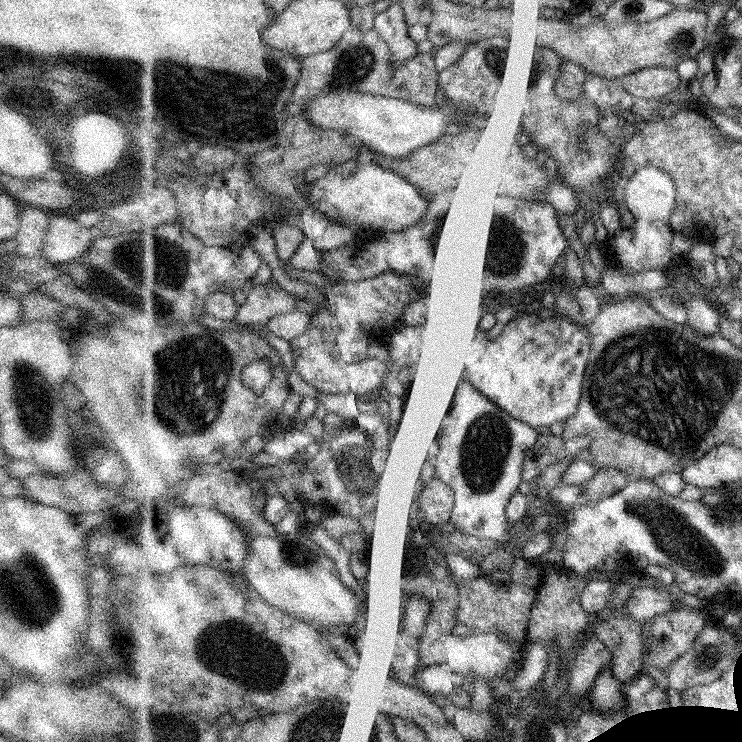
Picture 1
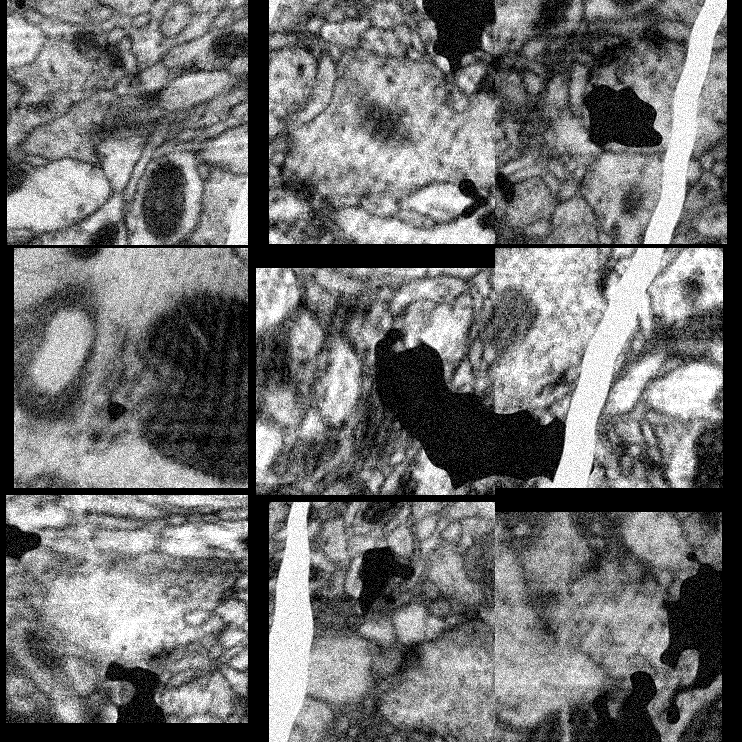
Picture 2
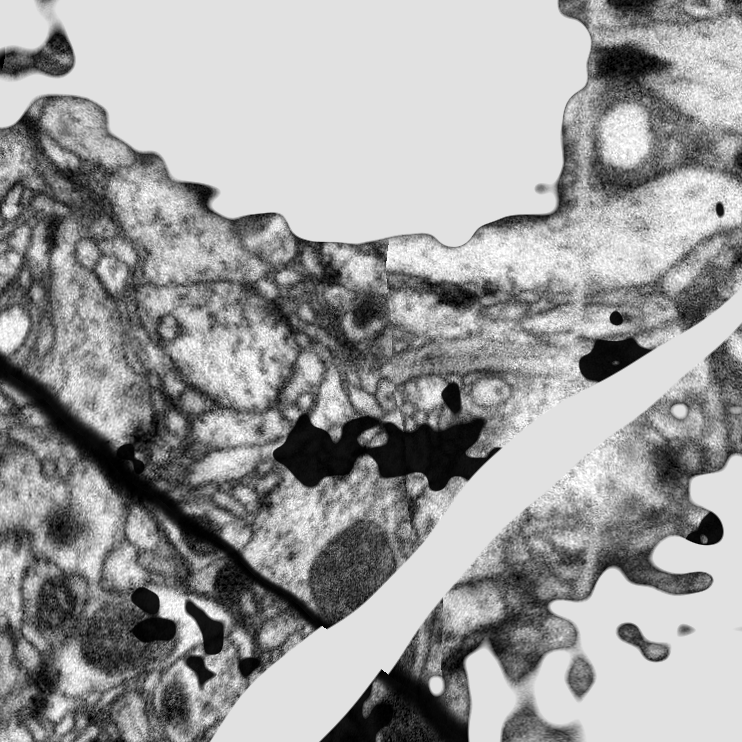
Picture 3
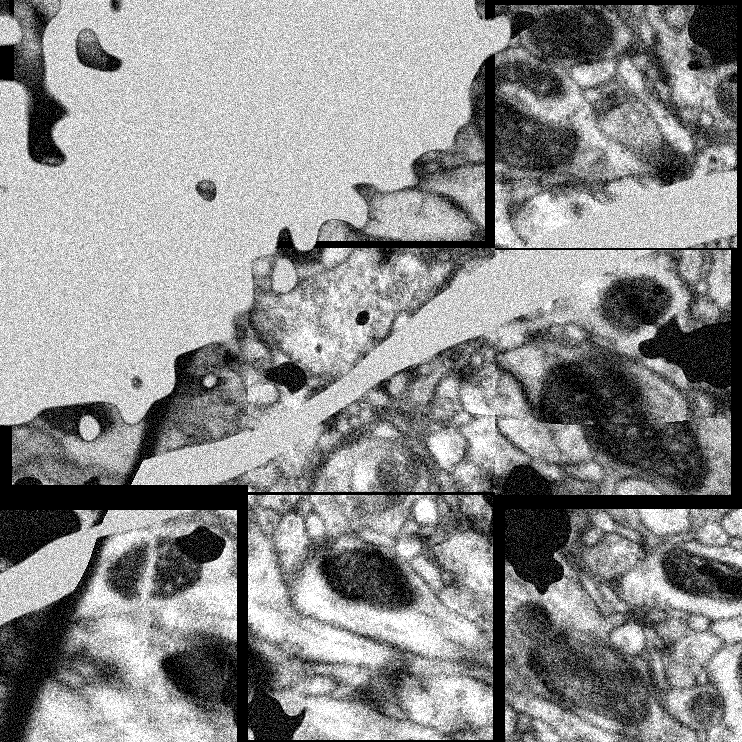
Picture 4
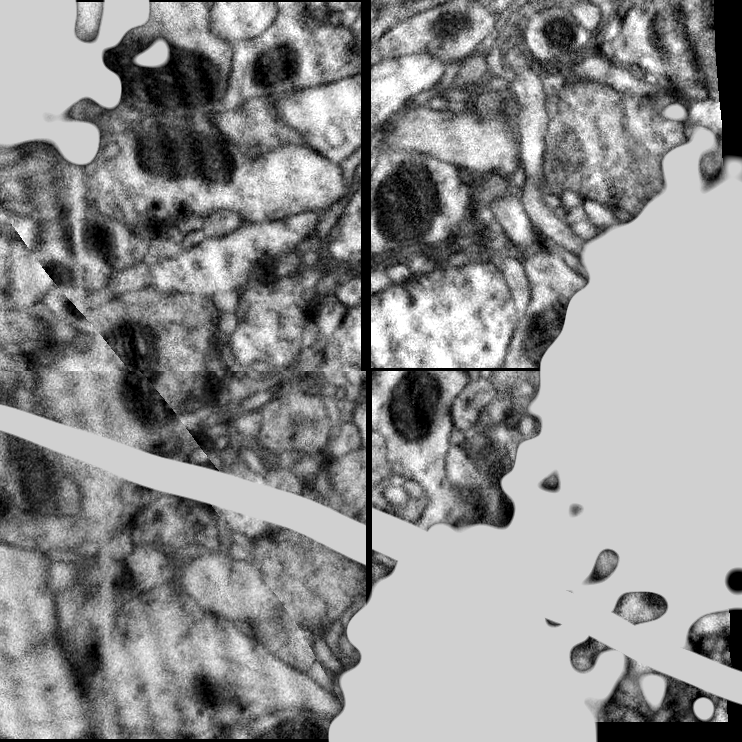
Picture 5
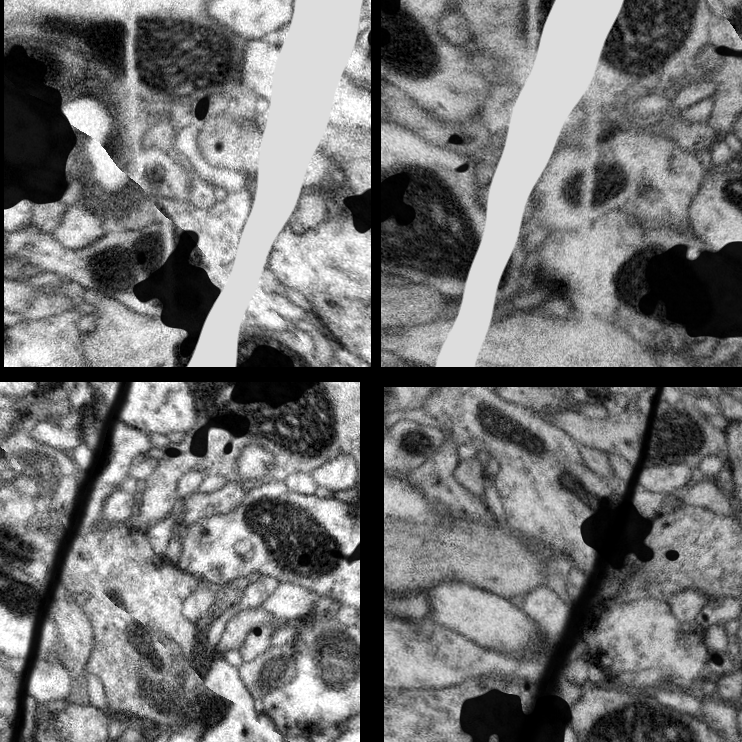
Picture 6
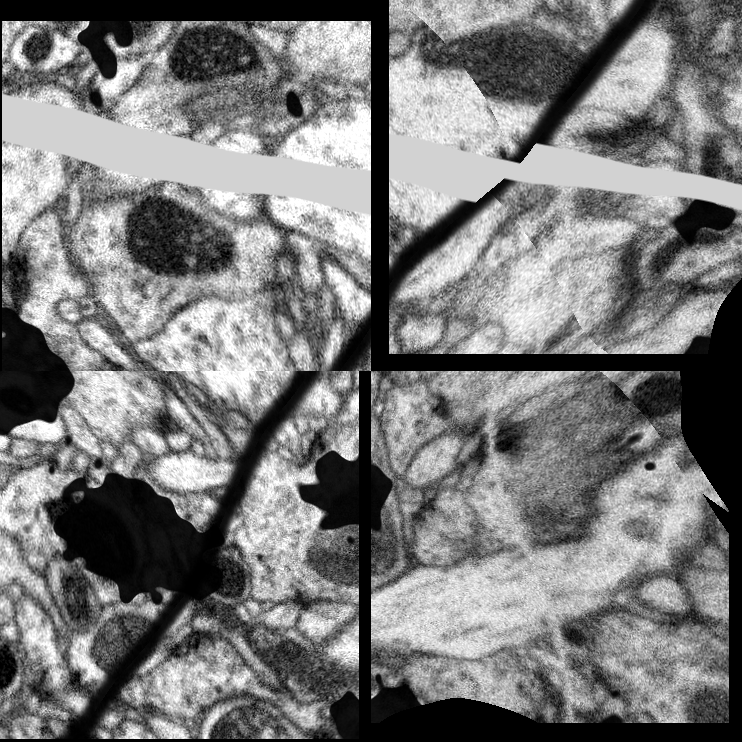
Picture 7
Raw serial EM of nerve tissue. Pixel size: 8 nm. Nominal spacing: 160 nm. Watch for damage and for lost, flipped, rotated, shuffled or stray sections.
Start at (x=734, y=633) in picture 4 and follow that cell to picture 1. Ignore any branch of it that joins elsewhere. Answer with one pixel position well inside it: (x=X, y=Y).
(x=647, y=603)

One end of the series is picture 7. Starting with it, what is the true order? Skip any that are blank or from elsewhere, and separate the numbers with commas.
7, 3, 2, 5, 1, 6, 4

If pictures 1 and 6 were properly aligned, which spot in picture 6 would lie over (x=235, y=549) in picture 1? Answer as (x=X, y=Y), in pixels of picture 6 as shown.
(x=675, y=178)

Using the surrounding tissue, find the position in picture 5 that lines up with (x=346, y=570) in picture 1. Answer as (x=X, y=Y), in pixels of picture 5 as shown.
(x=282, y=558)

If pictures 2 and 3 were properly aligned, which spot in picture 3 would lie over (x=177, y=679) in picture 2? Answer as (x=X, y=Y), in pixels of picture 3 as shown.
(x=504, y=548)

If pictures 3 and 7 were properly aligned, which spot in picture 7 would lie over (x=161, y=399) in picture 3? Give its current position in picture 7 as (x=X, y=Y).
(x=178, y=403)

